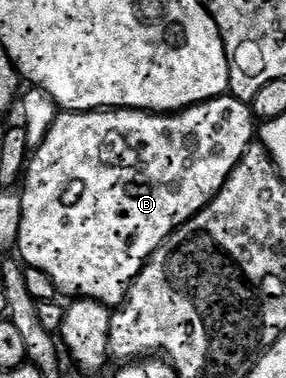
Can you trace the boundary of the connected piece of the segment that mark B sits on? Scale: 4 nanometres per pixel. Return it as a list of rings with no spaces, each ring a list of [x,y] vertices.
[[[222,94],[216,100],[206,104],[195,104],[175,113],[150,113],[132,109],[100,109],[92,112],[61,111],[56,121],[50,126],[46,138],[34,149],[22,177],[22,226],[16,239],[19,259],[29,268],[44,271],[56,286],[61,297],[96,300],[109,309],[123,304],[128,297],[128,285],[138,278],[146,261],[152,257],[154,250],[170,238],[170,234],[182,227],[190,218],[196,216],[217,196],[218,190],[228,181],[230,174],[249,146],[256,138],[256,119],[249,103],[235,100],[230,94]]]

